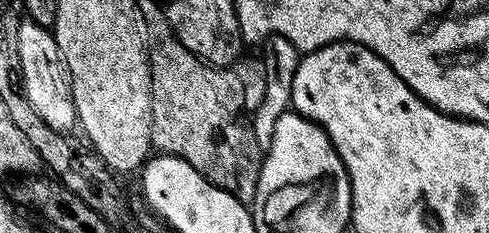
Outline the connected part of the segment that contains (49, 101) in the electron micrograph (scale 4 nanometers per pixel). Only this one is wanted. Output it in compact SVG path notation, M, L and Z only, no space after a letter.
M24 19L18 28L18 46L22 68L22 89L28 95L28 103L36 107L40 119L44 119L48 127L61 133L73 130L78 116L72 99L70 72L66 70L60 47L54 42L53 32L31 19Z

